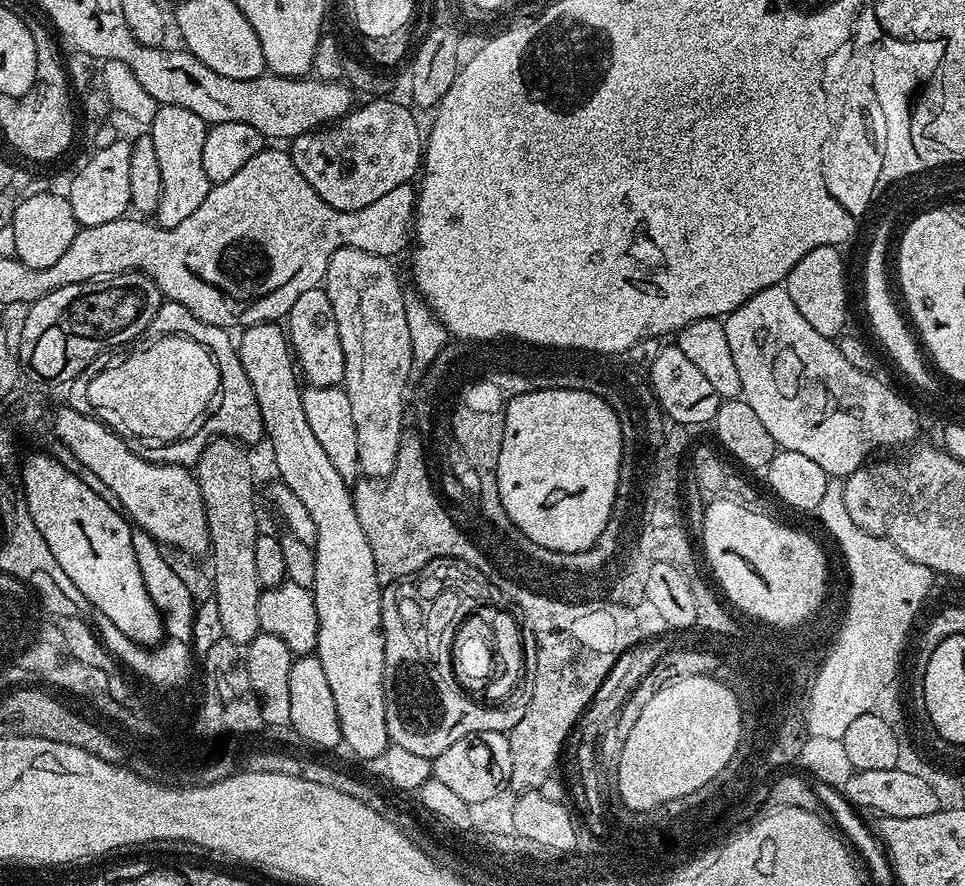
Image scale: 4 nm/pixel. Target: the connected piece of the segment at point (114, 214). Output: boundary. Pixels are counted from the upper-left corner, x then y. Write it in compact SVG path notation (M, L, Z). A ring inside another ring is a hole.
M118 138L110 146L95 149L92 157L80 168L80 173L72 180L72 185L67 185L66 195L70 202L70 210L74 210L74 218L77 225L89 228L90 226L102 226L102 222L114 222L121 219L130 208L130 154L131 143L124 138Z

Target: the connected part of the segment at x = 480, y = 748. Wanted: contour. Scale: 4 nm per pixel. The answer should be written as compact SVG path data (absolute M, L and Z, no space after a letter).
M471 732L469 736L458 738L454 746L446 746L442 754L431 761L431 775L442 782L449 790L454 790L470 806L484 804L506 780L506 761L508 738L505 733Z

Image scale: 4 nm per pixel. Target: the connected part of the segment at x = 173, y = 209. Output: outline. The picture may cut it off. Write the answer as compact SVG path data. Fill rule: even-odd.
M161 104L156 109L150 135L154 151L158 154L158 162L162 166L162 202L158 202L154 220L162 228L173 228L182 222L182 218L190 218L190 214L202 206L202 198L206 198L210 185L206 170L202 170L202 142L207 133L204 120L198 118L194 110L169 104Z

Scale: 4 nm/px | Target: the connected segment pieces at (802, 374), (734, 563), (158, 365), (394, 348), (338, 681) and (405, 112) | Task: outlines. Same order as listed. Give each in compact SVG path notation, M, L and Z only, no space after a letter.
M775 284L754 294L742 306L723 317L726 342L734 354L734 366L742 382L741 397L758 414L762 426L770 430L770 438L785 452L806 454L818 462L829 477L847 478L864 467L875 448L892 448L895 444L911 445L920 432L916 412L895 392L887 388L876 374L850 366L839 350L837 341L818 334L790 299L787 287Z
M716 498L711 502L704 512L700 536L704 539L704 556L712 567L713 578L720 583L723 599L738 611L761 620L761 625L776 630L807 625L807 620L823 606L828 592L828 560L815 538L787 528L763 516L763 511L747 508L737 500Z
M164 334L161 340L156 340L153 344L130 353L125 360L102 369L88 384L88 404L96 408L95 415L104 424L120 434L129 432L144 440L180 440L191 430L192 423L204 411L203 416L213 407L219 391L219 366L208 348L189 337Z
M340 248L330 258L330 266L324 275L324 293L330 298L330 304L334 306L335 322L338 326L338 336L342 338L342 350L344 354L344 379L342 388L348 393L350 405L354 414L354 424L357 426L358 456L360 458L360 471L368 478L388 478L395 473L397 460L402 453L400 439L404 436L404 399L408 396L408 383L413 383L414 369L412 366L410 327L407 322L407 306L409 301L404 298L404 288L400 285L400 276L392 269L393 261L387 256L378 254L366 254L366 250L357 248Z
M279 323L252 324L238 336L238 351L243 370L250 380L264 422L267 443L272 443L272 456L276 459L279 479L306 506L310 518L314 518L316 530L316 580L311 591L316 597L318 610L318 642L315 655L326 670L326 682L330 682L330 694L334 694L334 706L340 718L340 731L345 745L349 744L364 760L372 760L390 748L387 722L387 702L384 691L384 634L380 626L380 598L382 581L376 575L374 554L370 542L358 522L356 507L352 501L350 484L343 480L330 462L314 431L310 430L303 410L302 385L296 381L297 365L285 329Z
M372 98L361 106L353 107L351 112L340 120L334 120L323 128L315 128L296 137L290 144L290 155L294 166L298 166L298 174L314 186L318 198L322 198L334 210L346 210L357 212L370 202L378 202L385 194L390 194L398 186L407 184L417 179L422 168L422 157L424 155L425 137L422 128L416 125L417 113L407 103L399 104L393 98Z

